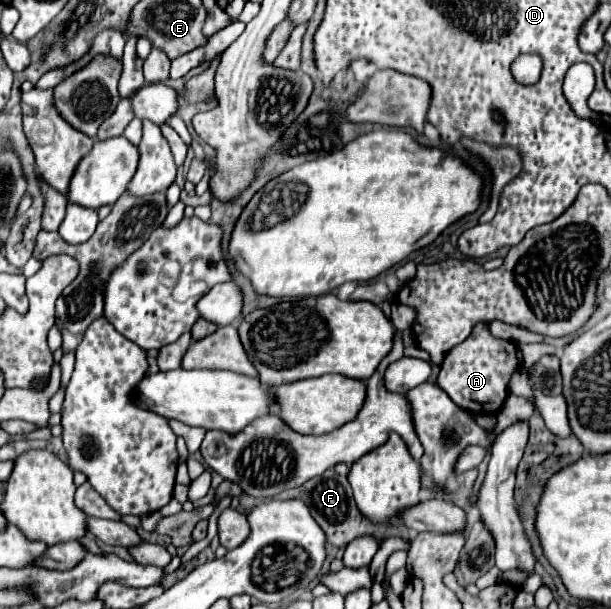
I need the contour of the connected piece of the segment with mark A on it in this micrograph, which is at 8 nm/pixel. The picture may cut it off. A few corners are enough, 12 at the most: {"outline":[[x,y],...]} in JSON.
{"outline":[[487,323],[447,353],[437,385],[457,407],[495,415],[519,367]]}

